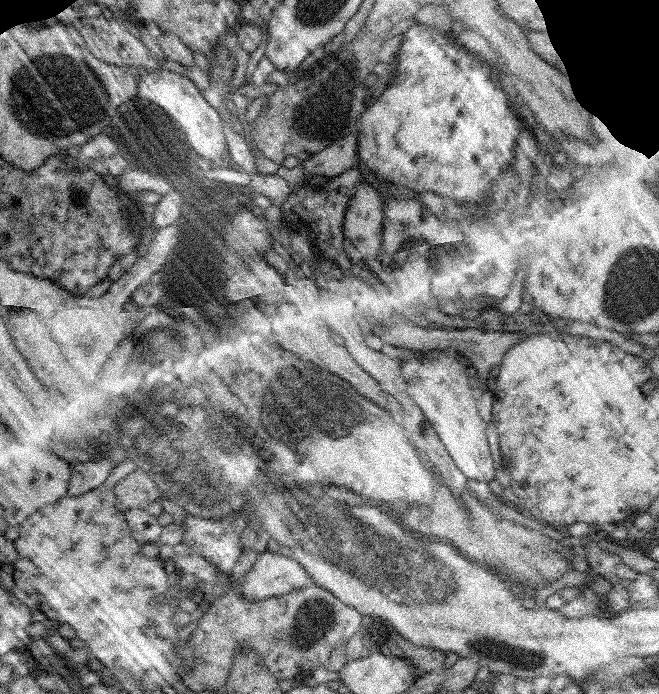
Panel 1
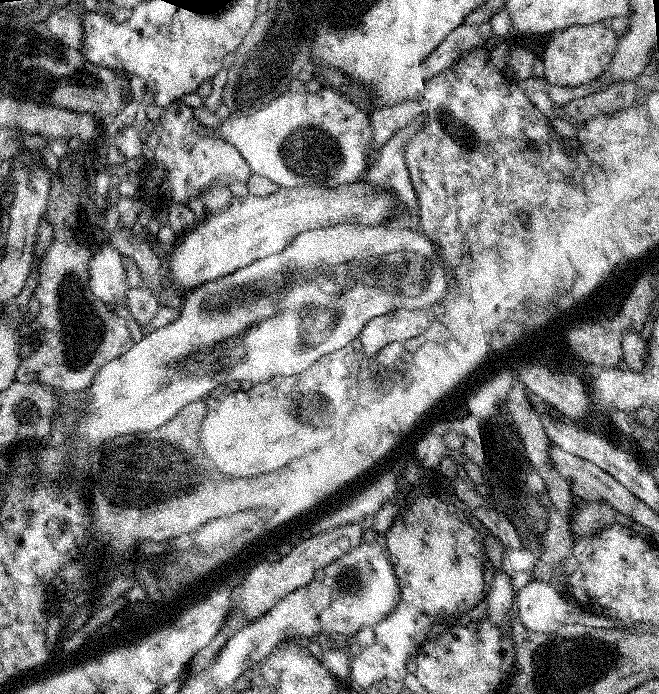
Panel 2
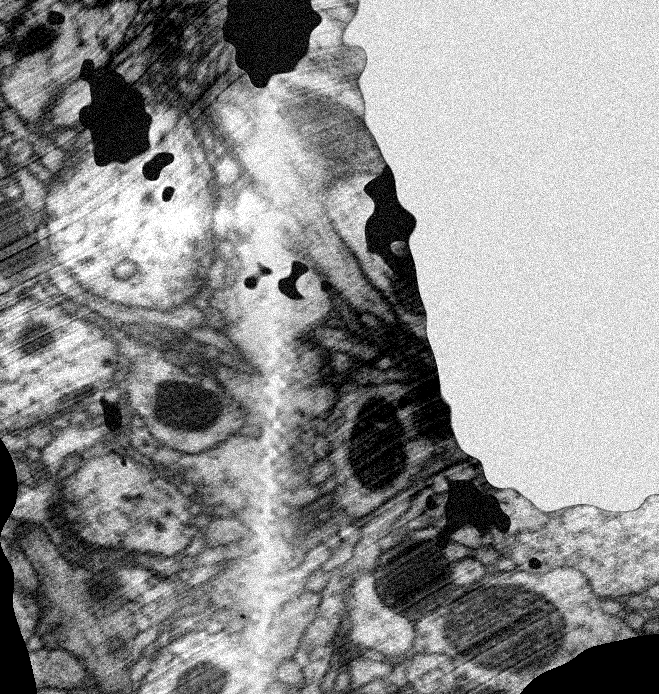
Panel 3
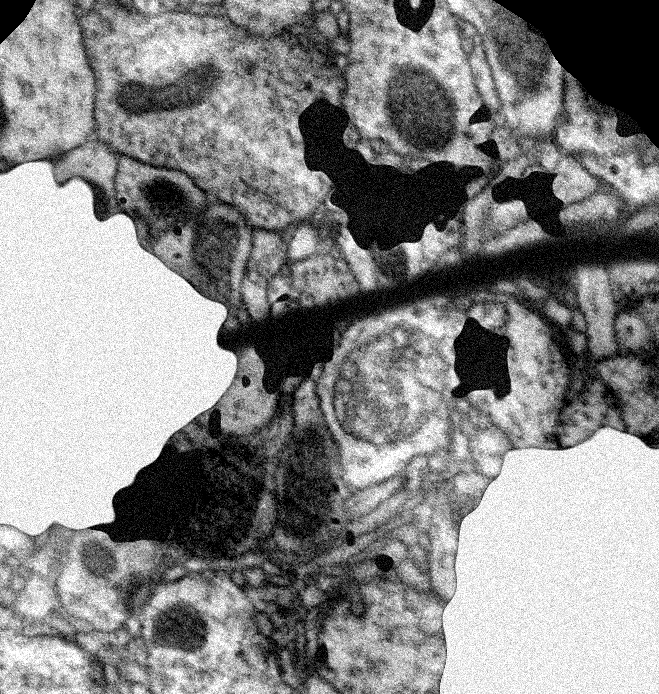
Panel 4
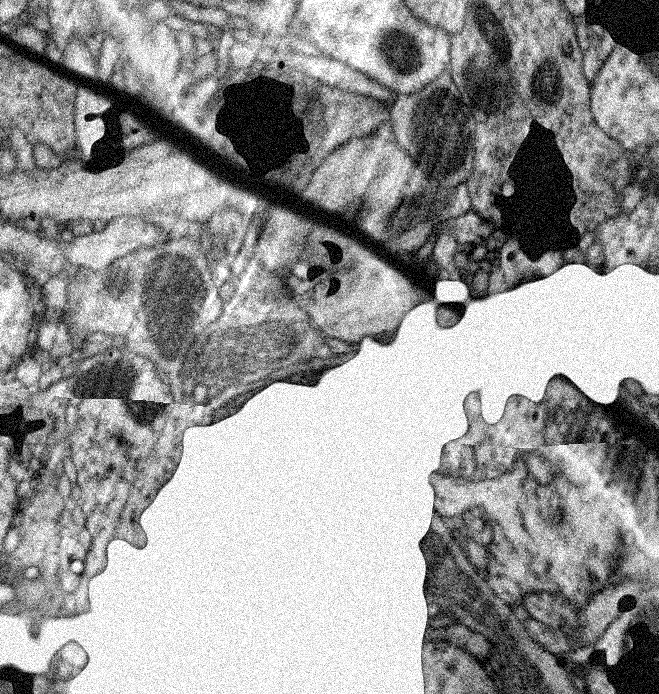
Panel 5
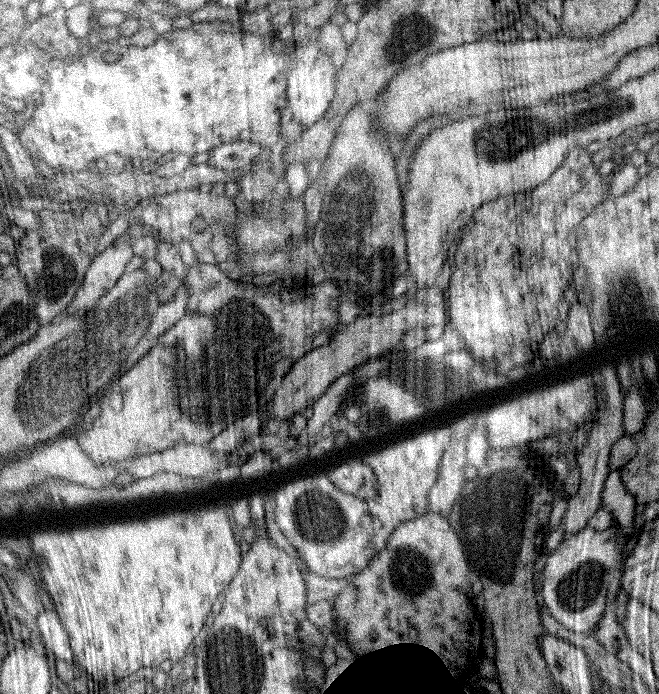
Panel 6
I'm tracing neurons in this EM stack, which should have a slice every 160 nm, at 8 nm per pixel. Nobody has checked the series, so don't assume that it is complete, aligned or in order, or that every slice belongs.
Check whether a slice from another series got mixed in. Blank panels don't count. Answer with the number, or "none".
none

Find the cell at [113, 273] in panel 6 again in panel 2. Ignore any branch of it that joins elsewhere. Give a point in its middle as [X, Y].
[107, 273]

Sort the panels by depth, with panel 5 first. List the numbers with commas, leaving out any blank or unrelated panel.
5, 4, 2, 3, 1, 6

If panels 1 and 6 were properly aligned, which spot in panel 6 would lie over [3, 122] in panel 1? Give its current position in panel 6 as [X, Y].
[622, 229]

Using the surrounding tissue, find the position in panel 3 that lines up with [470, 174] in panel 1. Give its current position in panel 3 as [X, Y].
[105, 463]

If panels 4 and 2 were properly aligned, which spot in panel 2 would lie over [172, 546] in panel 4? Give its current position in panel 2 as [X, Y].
[94, 457]

